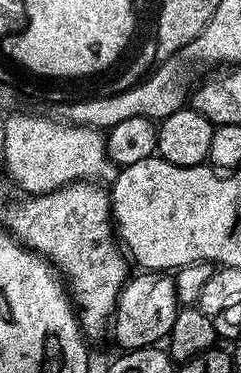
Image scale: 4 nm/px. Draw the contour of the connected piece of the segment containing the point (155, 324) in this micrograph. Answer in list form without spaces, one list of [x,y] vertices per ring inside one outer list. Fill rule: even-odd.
[[[140,270],[129,279],[128,283],[124,285],[123,288],[120,289],[120,296],[116,300],[116,310],[112,314],[112,319],[110,321],[110,336],[113,336],[114,339],[117,340],[118,343],[121,344],[121,349],[131,350],[134,348],[150,348],[161,343],[160,339],[171,337],[172,335],[172,327],[174,326],[174,322],[176,321],[176,314],[181,309],[181,304],[178,302],[178,298],[176,297],[176,281],[173,279],[171,275],[167,272],[149,272],[147,270]]]

